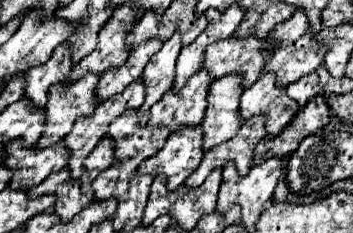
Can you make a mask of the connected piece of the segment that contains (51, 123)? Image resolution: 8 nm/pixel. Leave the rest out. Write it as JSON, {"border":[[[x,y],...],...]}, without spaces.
{"border":[[[88,73],[72,85],[62,81],[50,89],[50,97],[46,103],[46,129],[42,131],[42,137],[36,141],[38,149],[58,143],[72,129],[78,117],[90,117],[90,113],[94,113],[94,89],[98,85],[98,79],[100,77]]]}

